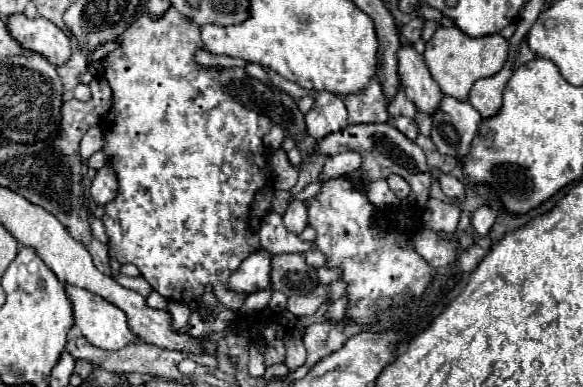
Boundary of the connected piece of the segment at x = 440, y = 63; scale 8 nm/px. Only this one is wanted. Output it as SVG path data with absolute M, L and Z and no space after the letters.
M451 26L451 28L435 30L433 38L427 42L423 58L429 66L431 76L437 80L441 92L465 102L469 98L469 90L473 88L473 84L477 80L491 78L503 68L503 64L507 60L507 50L509 50L509 44L501 34L471 38L471 36L463 34L459 28Z

